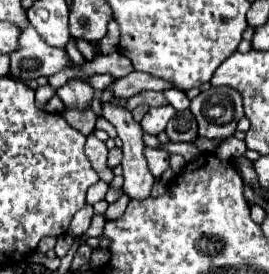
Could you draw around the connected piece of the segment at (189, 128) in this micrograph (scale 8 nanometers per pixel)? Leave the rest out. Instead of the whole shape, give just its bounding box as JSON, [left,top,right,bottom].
[165,110,197,142]

